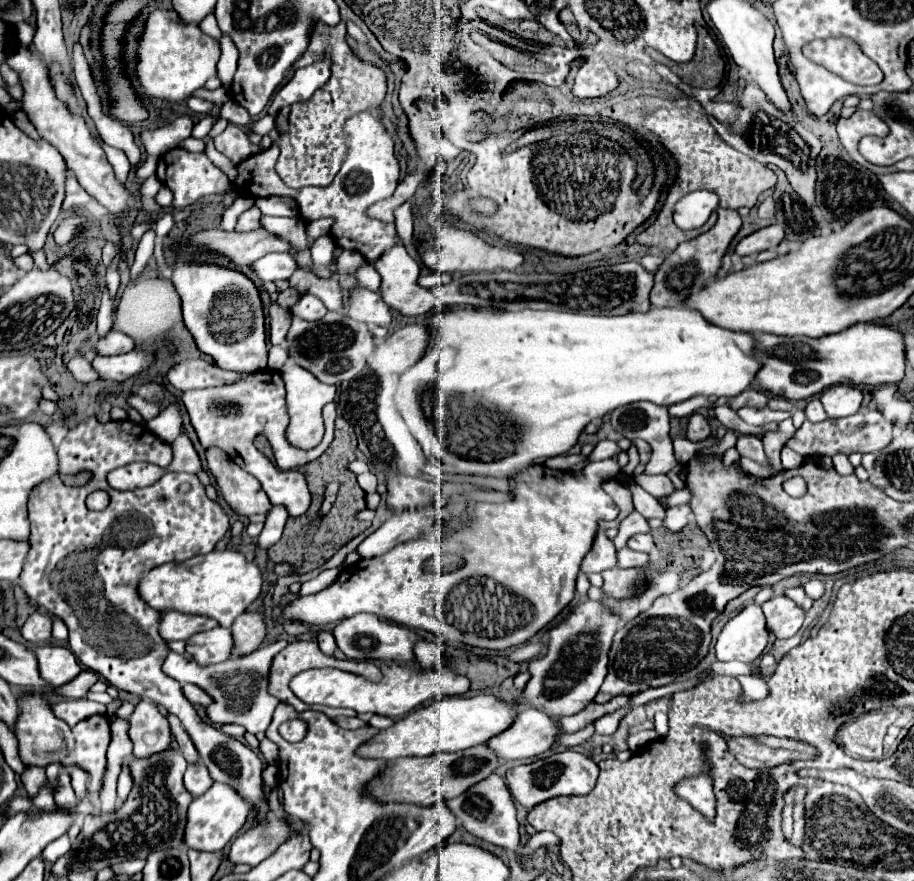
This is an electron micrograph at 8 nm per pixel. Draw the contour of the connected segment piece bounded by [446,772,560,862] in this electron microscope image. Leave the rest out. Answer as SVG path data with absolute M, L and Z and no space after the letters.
M496 772L490 774L488 778L480 780L478 784L470 786L464 794L452 798L446 802L448 808L452 810L452 814L456 816L458 824L462 828L466 828L470 834L490 842L490 844L496 844L496 846L502 846L502 848L510 848L520 862L524 862L524 856L532 854L536 848L546 846L547 844L559 845L559 838L551 832L537 832L535 834L535 842L528 842L526 846L520 846L520 838L518 838L518 820L516 820L516 808L514 808L514 802L512 802L512 796L508 792L508 786L504 782L502 776L498 776Z

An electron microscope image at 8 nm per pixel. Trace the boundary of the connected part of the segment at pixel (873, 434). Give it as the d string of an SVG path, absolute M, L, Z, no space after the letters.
M868 410L858 412L854 416L836 418L836 420L824 420L818 424L812 424L804 420L804 424L796 430L796 434L788 440L788 446L802 454L804 458L822 458L822 456L834 456L834 454L852 454L852 452L880 452L880 448L886 448L892 442L894 424L888 422L882 412Z

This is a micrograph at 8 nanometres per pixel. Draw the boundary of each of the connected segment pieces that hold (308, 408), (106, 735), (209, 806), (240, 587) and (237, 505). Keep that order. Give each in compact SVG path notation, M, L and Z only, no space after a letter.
M286 364L284 368L280 368L282 380L286 384L286 408L288 408L288 416L290 416L290 424L286 428L286 440L300 450L310 450L316 448L324 436L324 420L322 420L322 408L334 400L336 396L336 386L324 384L320 380L316 380L316 376L312 376L308 370L300 368L298 364Z
M90 716L72 728L74 750L62 758L62 764L78 764L92 774L90 794L98 794L102 786L102 774L106 768L106 750L110 744L110 726L104 716Z
M214 782L208 792L194 798L192 804L188 806L188 820L186 820L182 844L198 852L220 852L234 838L234 834L244 826L250 810L252 806L244 802L234 788Z
M220 550L210 554L198 554L184 562L168 562L152 568L138 582L140 598L160 612L182 612L214 618L222 628L230 628L232 622L252 604L262 588L262 574L256 564L248 562L240 552Z
M212 446L206 450L206 464L214 476L220 496L238 516L250 518L252 514L270 512L272 504L262 490L260 482L244 472L224 450Z

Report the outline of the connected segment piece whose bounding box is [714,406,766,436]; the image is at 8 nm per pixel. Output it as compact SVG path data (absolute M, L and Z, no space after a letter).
M714 406L714 414L716 418L722 422L724 428L730 428L734 430L736 434L756 434L756 436L762 436L766 430L760 428L760 426L748 426L746 422L742 422L738 418L736 412L732 412L732 408L726 408L726 406Z

